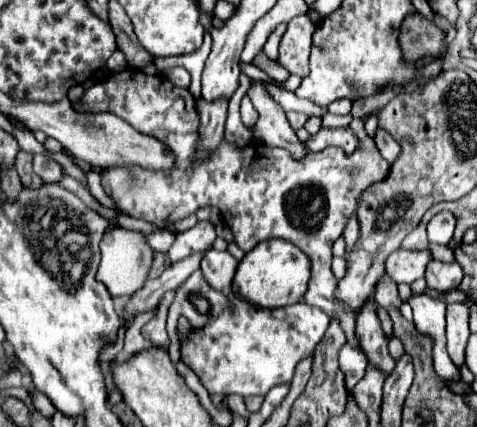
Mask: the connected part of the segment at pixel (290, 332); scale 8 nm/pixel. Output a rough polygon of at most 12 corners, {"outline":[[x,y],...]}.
{"outline":[[209,249],[205,281],[229,297],[181,359],[209,393],[265,395],[291,381],[331,319],[305,303],[255,309],[237,261]]}

